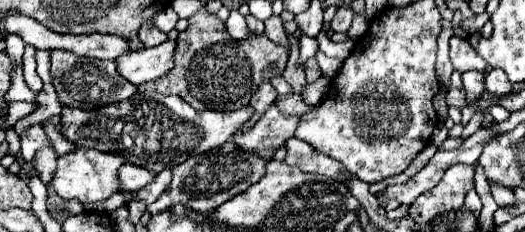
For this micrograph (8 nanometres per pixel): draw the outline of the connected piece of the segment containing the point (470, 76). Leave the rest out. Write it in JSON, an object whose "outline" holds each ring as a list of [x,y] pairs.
{"outline":[[[466,71],[466,73],[462,73],[462,81],[464,81],[464,91],[466,91],[466,97],[468,97],[468,105],[472,105],[474,99],[484,91],[484,73]]]}

